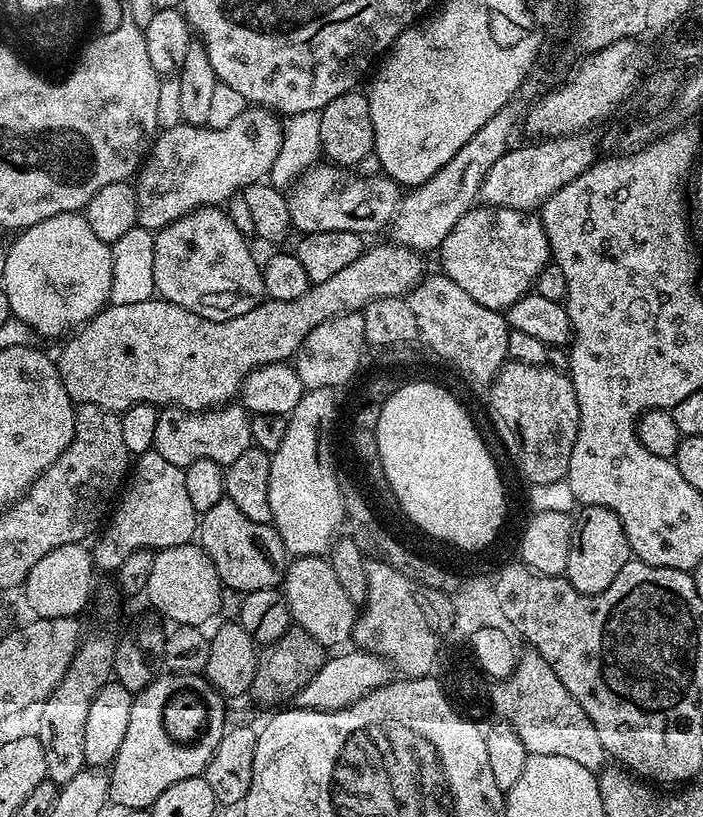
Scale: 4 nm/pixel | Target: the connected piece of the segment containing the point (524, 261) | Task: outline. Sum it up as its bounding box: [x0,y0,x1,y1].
[438,206,550,310]

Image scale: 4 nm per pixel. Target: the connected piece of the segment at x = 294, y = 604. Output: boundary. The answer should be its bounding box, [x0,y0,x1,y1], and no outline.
[282,556,358,650]

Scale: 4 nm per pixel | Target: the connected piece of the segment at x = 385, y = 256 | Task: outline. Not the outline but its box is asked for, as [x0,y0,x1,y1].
[55,242,426,414]

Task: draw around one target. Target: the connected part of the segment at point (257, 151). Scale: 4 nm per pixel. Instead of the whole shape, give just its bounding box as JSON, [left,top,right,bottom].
[180,106,286,201]

